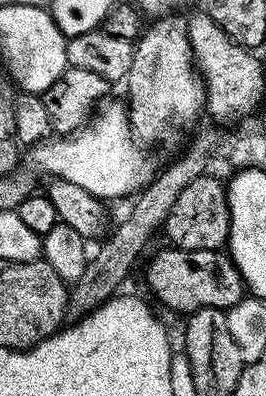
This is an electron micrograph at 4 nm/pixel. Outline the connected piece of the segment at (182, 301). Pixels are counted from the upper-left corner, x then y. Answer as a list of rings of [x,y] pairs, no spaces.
[[[196,249],[194,253],[192,261],[182,261],[182,269],[178,269],[178,257],[160,257],[154,253],[149,258],[154,264],[154,286],[148,289],[149,296],[155,297],[160,304],[170,309],[183,309],[186,315],[195,309],[225,311],[242,300],[244,282],[229,256],[213,249]]]

